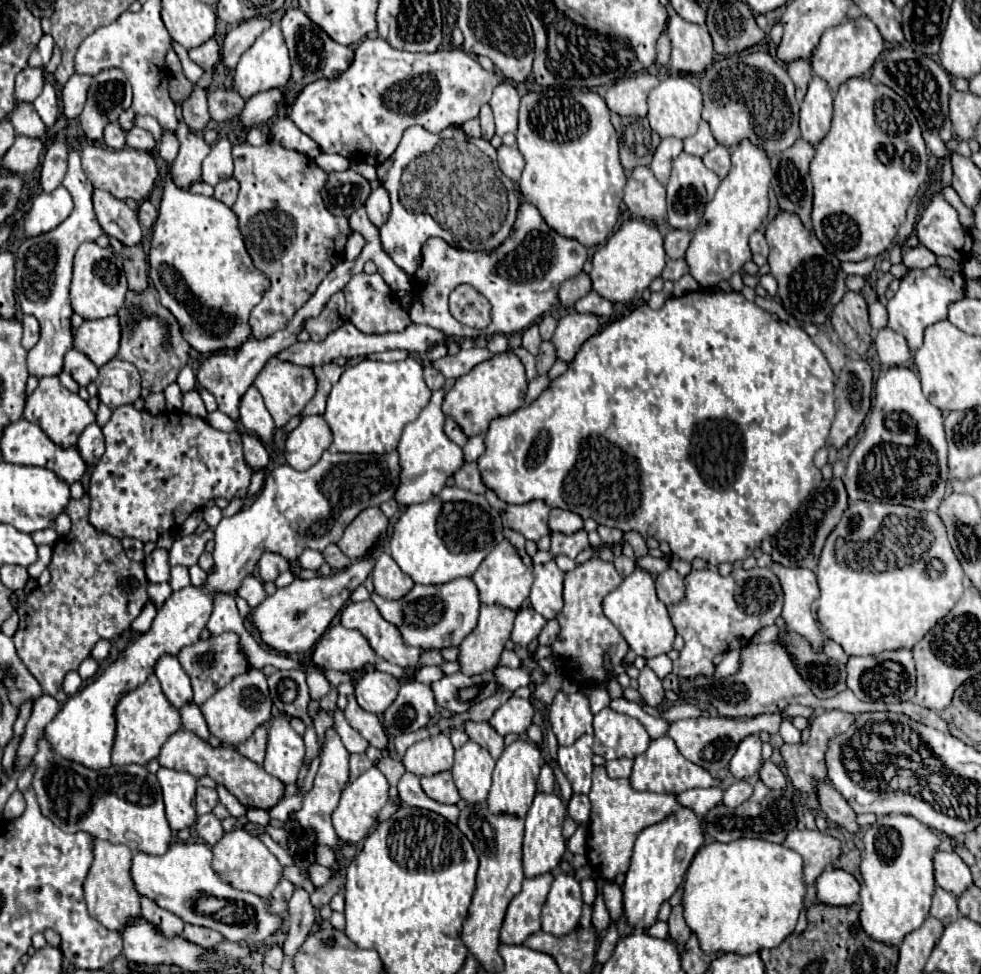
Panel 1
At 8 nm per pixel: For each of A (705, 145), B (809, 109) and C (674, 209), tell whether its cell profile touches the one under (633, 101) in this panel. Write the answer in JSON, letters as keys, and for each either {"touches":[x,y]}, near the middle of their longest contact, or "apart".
{"A":"apart","B":"apart","C":"apart"}

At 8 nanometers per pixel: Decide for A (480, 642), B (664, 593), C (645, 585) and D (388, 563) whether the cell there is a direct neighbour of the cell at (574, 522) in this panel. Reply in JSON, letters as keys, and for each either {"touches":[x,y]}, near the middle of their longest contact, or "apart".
{"A":"apart","B":"apart","C":"apart","D":"apart"}

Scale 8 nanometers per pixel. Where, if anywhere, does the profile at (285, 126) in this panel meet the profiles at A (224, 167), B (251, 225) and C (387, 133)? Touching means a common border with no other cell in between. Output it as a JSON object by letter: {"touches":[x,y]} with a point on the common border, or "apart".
{"A":"apart","B":{"touches":[292,149]},"C":{"touches":[303,132]}}

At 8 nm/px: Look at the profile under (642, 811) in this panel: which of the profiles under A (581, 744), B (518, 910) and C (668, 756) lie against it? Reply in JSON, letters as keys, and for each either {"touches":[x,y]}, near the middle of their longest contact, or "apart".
{"A":{"touches":[590,780]},"B":"apart","C":{"touches":[647,790]}}

